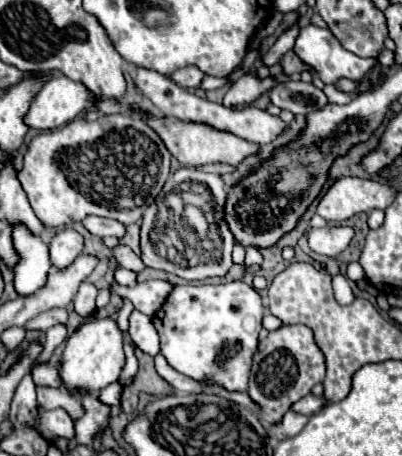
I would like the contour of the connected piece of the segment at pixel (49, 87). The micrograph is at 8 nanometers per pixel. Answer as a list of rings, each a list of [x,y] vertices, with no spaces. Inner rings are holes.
[[[63,76],[51,78],[43,82],[41,90],[35,94],[23,122],[41,132],[65,126],[85,108],[93,106],[93,98],[95,96],[81,82]]]

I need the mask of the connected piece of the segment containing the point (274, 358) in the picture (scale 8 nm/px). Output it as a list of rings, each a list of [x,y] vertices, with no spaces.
[[[281,326],[269,332],[263,348],[253,356],[249,390],[247,394],[259,406],[259,420],[265,426],[279,424],[285,412],[311,388],[325,378],[325,356],[313,338],[313,330],[307,326]]]

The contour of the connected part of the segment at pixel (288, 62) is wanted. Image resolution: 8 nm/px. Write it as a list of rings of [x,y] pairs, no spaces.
[[[289,50],[289,52],[279,60],[279,64],[283,66],[283,72],[285,72],[287,76],[291,76],[291,74],[295,74],[295,72],[301,72],[301,70],[311,70],[309,66],[303,66],[303,62],[293,54],[293,50]]]

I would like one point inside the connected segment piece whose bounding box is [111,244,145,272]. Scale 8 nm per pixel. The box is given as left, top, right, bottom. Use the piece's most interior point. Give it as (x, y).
(123, 254)

